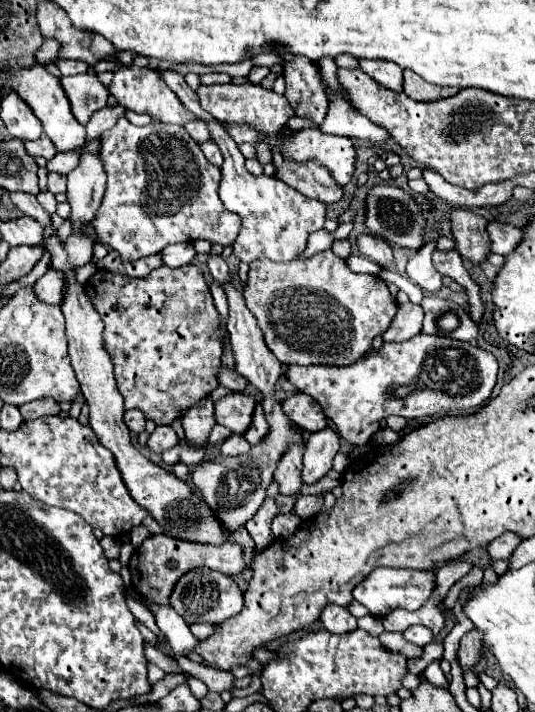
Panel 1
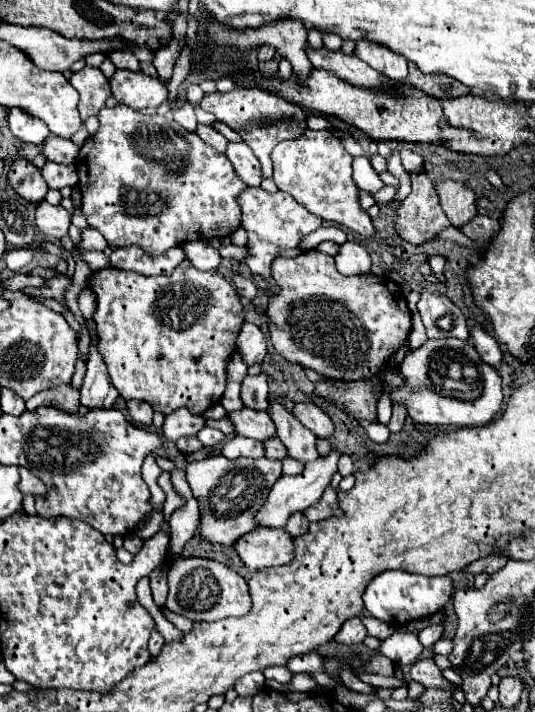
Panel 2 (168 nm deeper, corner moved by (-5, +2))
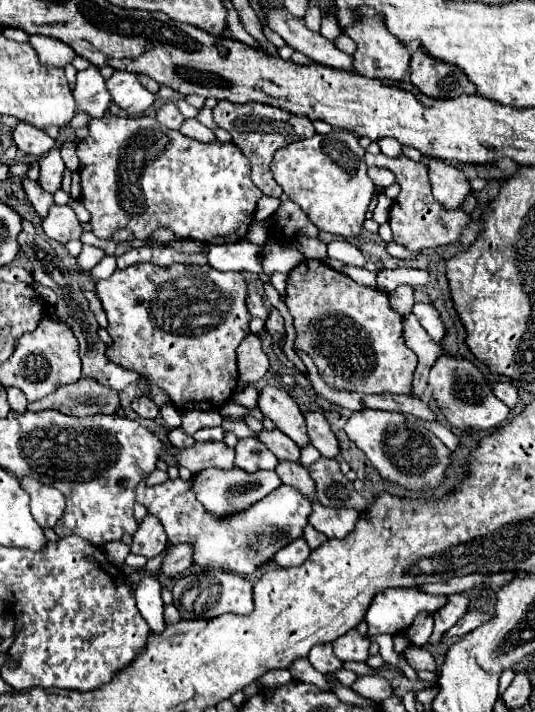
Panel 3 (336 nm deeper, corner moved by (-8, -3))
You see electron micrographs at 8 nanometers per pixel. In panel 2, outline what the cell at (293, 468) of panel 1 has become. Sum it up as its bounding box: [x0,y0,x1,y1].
[268,403,318,461]

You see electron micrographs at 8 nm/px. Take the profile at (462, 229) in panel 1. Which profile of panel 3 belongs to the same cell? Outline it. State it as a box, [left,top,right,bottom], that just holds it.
[427,156,471,210]

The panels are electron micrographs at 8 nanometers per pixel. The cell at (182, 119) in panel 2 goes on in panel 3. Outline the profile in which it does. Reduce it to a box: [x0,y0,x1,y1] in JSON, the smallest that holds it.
[157,102,185,128]

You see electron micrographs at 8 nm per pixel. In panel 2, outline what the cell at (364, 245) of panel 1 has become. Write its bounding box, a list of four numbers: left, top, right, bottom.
[272,129,376,237]

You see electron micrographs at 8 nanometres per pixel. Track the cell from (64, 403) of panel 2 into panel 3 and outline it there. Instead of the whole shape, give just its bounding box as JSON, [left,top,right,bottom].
[27,376,121,418]

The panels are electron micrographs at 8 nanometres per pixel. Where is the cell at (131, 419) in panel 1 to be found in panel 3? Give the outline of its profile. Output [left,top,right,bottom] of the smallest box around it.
[131,396,159,420]

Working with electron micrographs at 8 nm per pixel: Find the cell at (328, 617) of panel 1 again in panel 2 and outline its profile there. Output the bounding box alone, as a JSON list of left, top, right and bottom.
[334,617,366,645]

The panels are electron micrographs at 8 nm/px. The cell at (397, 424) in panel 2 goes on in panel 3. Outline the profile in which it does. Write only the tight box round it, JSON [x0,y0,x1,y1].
[403,314,441,398]

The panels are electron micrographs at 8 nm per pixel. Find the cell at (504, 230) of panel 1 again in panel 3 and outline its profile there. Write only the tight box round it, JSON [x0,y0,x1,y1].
[367,154,469,250]

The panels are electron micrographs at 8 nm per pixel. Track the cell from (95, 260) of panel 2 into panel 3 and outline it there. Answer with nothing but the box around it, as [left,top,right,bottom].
[91,256,115,280]

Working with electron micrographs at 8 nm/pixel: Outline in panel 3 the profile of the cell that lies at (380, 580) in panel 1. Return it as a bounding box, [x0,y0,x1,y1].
[365,588,447,634]

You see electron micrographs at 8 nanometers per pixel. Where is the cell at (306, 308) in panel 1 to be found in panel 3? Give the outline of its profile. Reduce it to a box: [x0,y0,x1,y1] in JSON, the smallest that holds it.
[285,260,417,394]

